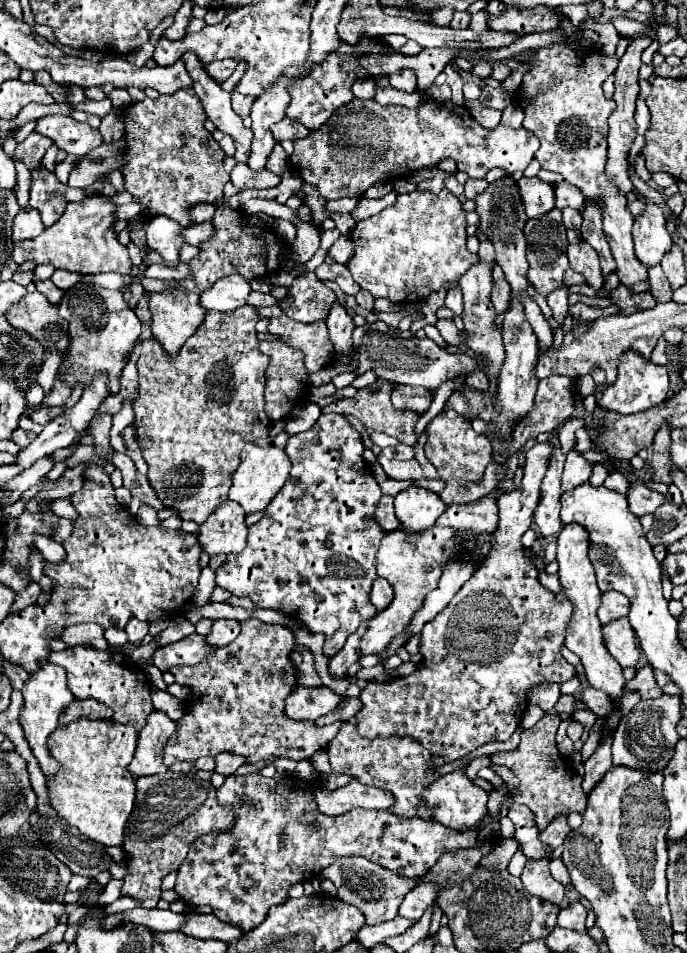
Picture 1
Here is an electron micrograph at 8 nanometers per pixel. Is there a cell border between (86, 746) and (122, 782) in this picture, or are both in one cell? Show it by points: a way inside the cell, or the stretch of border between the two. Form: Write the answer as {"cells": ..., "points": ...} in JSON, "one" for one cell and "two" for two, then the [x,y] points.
{"cells":"one","points":[[91,781]]}

